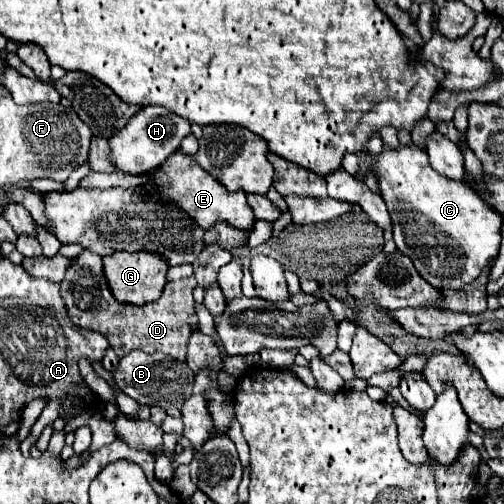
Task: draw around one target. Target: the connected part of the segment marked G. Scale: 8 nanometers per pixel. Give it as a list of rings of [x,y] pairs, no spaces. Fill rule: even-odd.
[[[117,251],[113,255],[103,257],[103,269],[105,269],[107,283],[113,291],[113,295],[117,297],[117,301],[143,305],[143,303],[149,303],[149,301],[155,301],[157,297],[161,297],[165,283],[167,283],[169,263],[167,263],[165,257],[159,257],[159,253]]]

